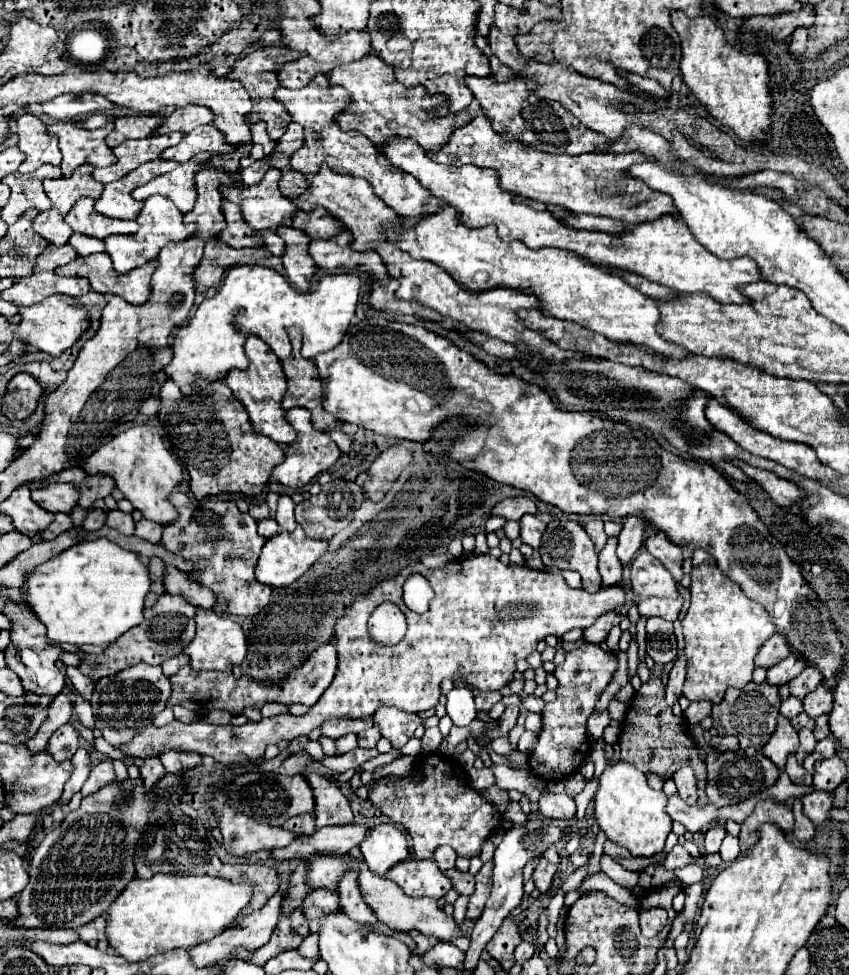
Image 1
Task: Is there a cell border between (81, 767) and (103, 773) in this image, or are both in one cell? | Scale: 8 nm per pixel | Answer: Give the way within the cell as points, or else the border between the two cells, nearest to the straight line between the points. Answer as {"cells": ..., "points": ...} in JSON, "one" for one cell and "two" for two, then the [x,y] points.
{"cells":"two","points":[[81,792],[81,789],[83,788],[85,781],[89,778],[89,773],[91,772],[92,766],[94,764]]}

